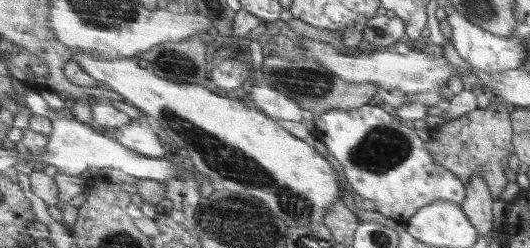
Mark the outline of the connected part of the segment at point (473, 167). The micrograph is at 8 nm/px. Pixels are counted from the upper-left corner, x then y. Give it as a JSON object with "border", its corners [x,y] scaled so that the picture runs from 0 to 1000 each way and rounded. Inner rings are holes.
{"border":[[[930,395],[913,440],[900,435],[866,480],[809,516],[811,560],[804,573],[804,597],[823,649],[855,690],[874,742],[881,742],[892,710],[908,706],[932,810],[938,810],[945,766],[957,750],[949,694],[957,677],[957,629],[968,621],[970,536],[962,456],[958,419]]]}

